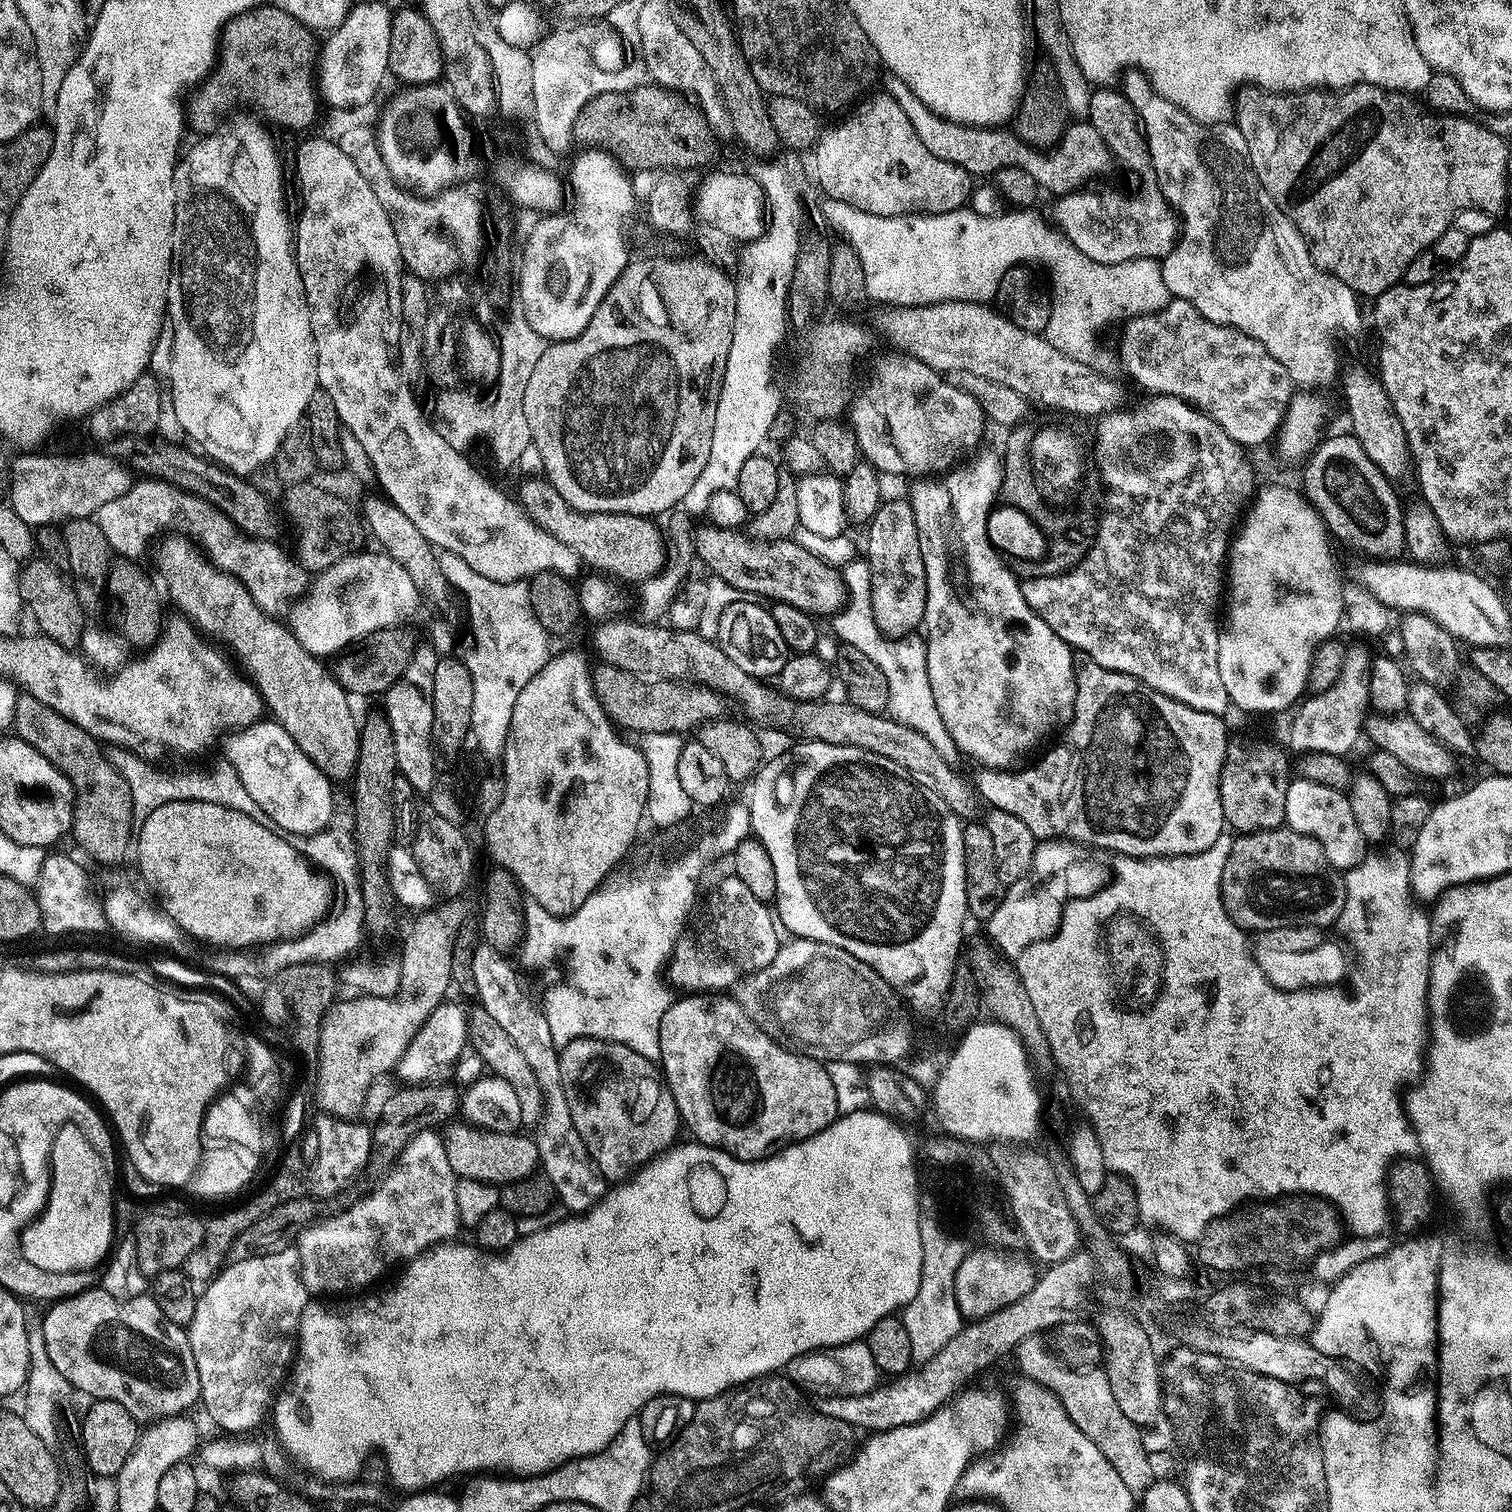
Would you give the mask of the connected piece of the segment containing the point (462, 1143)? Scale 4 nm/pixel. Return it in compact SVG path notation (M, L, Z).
M464 1122L459 1123L449 1123L442 1132L446 1158L457 1178L503 1186L525 1180L540 1168L538 1146L531 1135L520 1136L519 1131L486 1132Z

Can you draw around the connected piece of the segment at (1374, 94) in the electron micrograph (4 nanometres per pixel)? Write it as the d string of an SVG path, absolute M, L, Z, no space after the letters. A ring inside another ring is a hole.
M1355 84L1339 90L1305 90L1302 92L1269 92L1255 86L1240 86L1234 92L1234 123L1242 138L1246 140L1248 163L1251 164L1258 182L1274 198L1278 210L1294 222L1294 226L1308 243L1310 258L1320 267L1320 271L1330 274L1336 280L1346 282L1357 297L1375 298L1403 281L1406 270L1422 250L1426 250L1448 228L1453 227L1457 214L1467 208L1477 208L1496 218L1508 192L1508 144L1505 137L1494 134L1468 114L1453 114L1433 110L1427 103L1419 104L1415 95L1407 92L1390 92L1376 84Z

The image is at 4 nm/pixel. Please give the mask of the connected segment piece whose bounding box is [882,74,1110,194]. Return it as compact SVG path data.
M891 74L883 77L883 91L902 108L906 118L910 120L910 126L914 126L914 134L922 138L922 146L930 150L938 158L966 170L969 176L979 178L979 176L991 177L998 170L1003 168L1021 168L1034 178L1037 189L1055 194L1075 191L1090 176L1096 175L1110 161L1110 154L1104 145L1104 140L1094 130L1094 126L1087 122L1072 122L1065 127L1063 136L1060 137L1055 146L1047 150L1041 150L1037 145L1026 144L1024 139L1015 131L1007 132L1004 126L977 126L975 124L959 124L953 120L942 118L934 114L902 82L902 78Z

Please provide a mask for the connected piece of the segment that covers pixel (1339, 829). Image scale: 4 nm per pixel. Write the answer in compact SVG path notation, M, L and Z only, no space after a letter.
M1305 778L1293 779L1286 790L1286 814L1284 824L1295 832L1314 838L1326 850L1326 858L1337 870L1347 870L1365 863L1366 843L1354 820L1349 797L1344 792L1320 785Z

